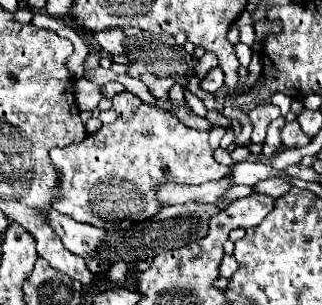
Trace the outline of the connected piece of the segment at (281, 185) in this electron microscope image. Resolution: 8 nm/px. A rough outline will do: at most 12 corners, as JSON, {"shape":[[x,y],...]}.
{"shape":[[285,178],[263,180],[255,186],[261,194],[279,198],[293,188]]}

